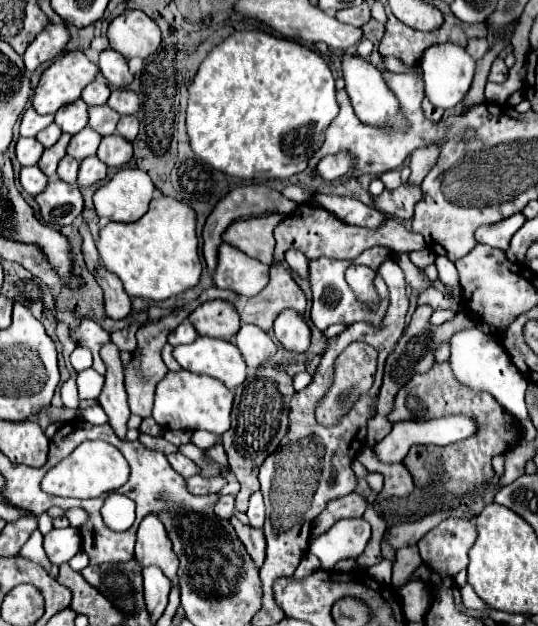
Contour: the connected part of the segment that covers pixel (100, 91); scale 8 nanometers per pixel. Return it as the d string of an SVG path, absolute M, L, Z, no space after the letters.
M93 81L89 83L83 93L81 93L81 99L87 103L87 105L105 105L107 99L109 99L109 85L103 83L103 81Z

